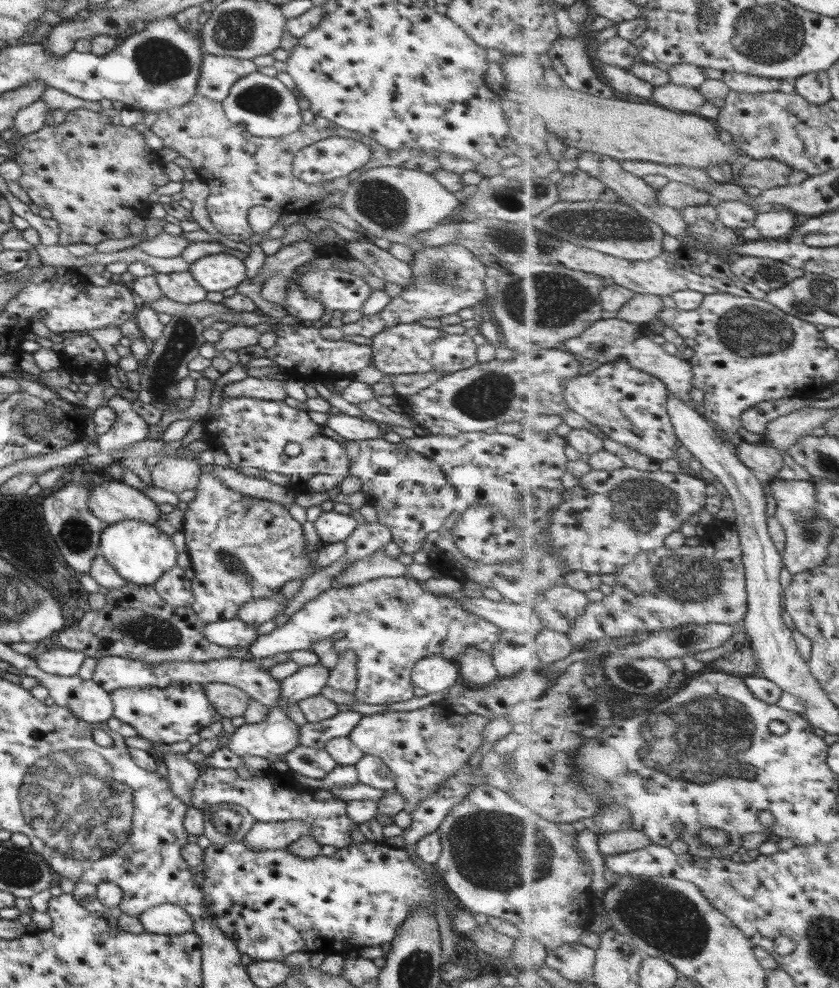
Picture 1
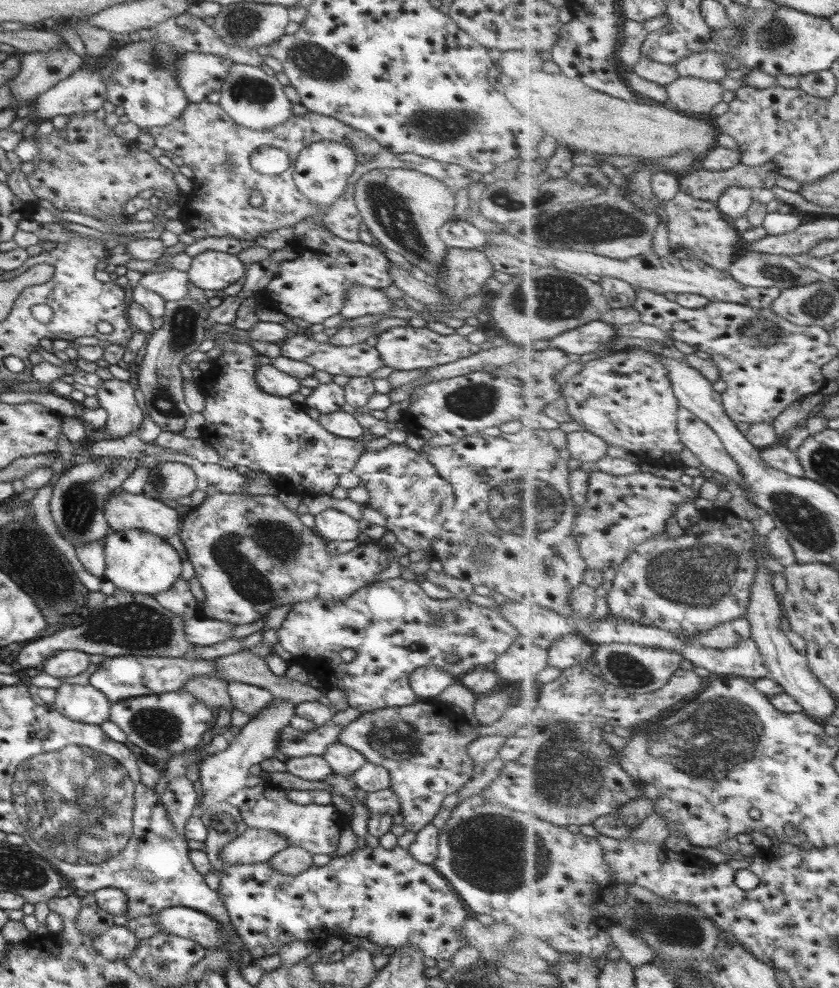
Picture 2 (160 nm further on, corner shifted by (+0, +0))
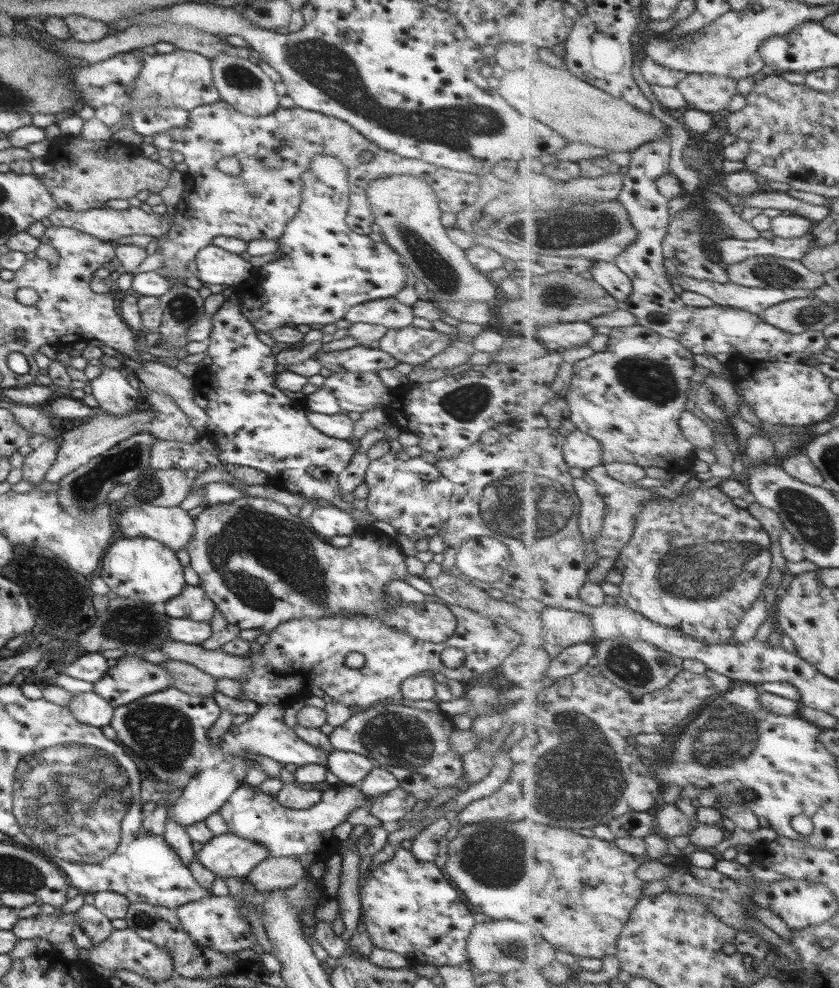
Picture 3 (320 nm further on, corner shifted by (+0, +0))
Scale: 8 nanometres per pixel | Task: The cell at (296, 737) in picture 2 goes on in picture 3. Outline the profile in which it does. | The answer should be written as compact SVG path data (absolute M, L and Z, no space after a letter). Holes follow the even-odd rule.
M171 686L142 696L129 704L113 709L110 727L115 731L119 744L129 748L143 764L155 781L166 782L169 788L183 788L199 771L213 768L226 762L243 783L248 769L244 752L272 758L281 765L317 764L326 766L326 754L303 742L283 723L283 705L259 706L251 717L239 725L231 725L221 738L212 745L208 741L208 730L217 720L220 709L211 697L190 695Z

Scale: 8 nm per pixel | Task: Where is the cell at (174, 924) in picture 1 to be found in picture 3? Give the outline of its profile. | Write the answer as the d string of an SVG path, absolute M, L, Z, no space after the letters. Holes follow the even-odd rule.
M229 894L207 895L199 900L179 905L174 908L174 911L180 925L200 947L212 948L217 952L227 954L251 948L256 943L255 935L251 933L249 924L239 914L238 902Z

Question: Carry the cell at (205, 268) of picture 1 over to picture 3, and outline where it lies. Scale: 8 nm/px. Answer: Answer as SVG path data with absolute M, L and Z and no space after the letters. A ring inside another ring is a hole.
M209 245L199 249L194 258L198 279L201 283L222 284L225 287L236 286L247 281L255 269L249 261L239 255L225 252L222 248Z

